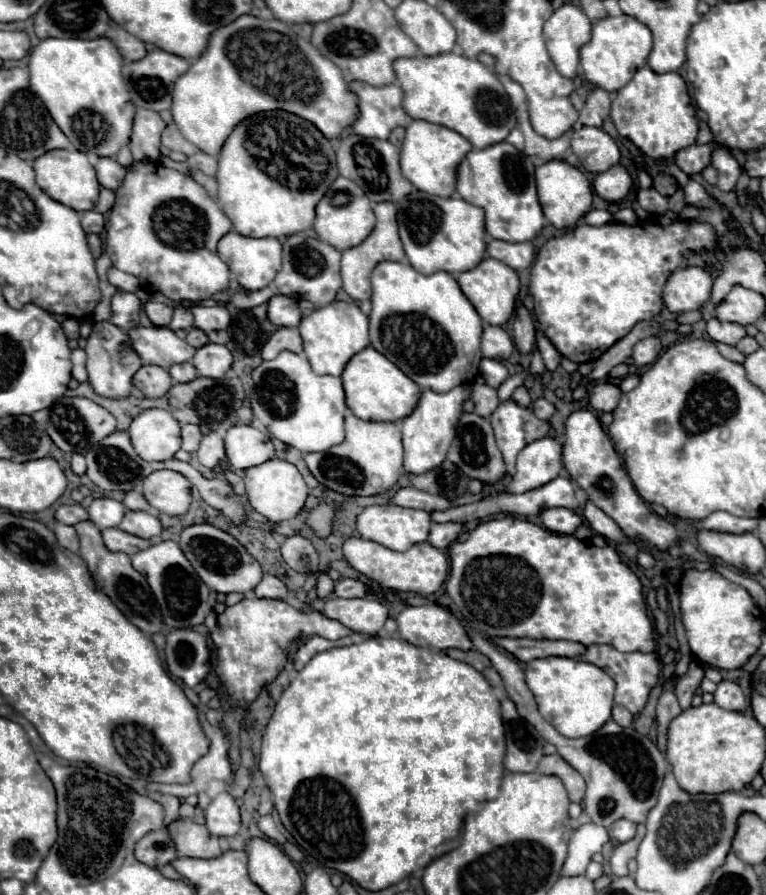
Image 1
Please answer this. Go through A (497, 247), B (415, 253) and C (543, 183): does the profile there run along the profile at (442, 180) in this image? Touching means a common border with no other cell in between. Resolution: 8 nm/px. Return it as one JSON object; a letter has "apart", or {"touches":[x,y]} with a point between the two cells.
{"A":"apart","B":{"touches":[434,195]},"C":"apart"}

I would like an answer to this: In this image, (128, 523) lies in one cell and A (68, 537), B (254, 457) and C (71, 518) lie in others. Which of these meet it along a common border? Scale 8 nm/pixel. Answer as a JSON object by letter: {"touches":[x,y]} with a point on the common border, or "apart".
{"A":"apart","B":"apart","C":"apart"}

